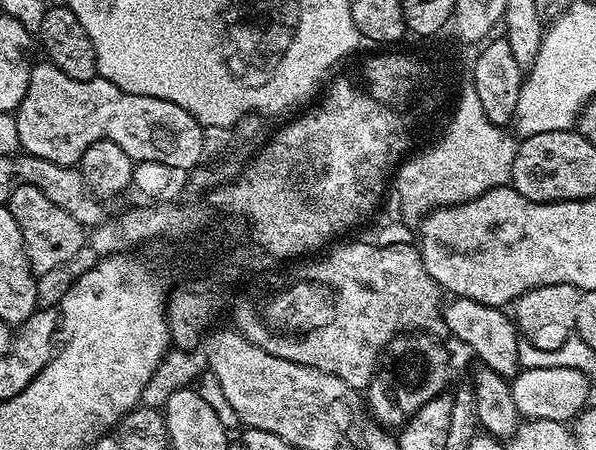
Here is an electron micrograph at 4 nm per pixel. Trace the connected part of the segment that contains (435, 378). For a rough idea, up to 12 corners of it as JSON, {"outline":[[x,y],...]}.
{"outline":[[424,333],[381,352],[367,409],[400,428],[446,390],[449,355]]}

